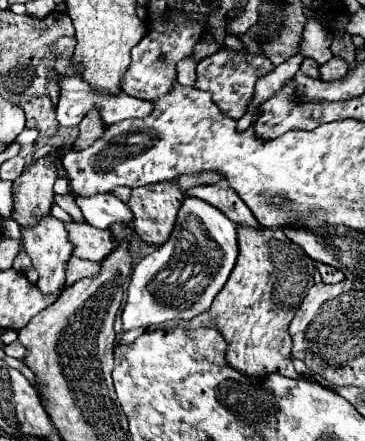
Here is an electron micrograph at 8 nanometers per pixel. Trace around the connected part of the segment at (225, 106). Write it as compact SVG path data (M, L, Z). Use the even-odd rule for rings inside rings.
M222 49L218 53L214 53L212 57L204 59L198 63L198 77L196 77L196 83L194 87L200 89L200 91L210 91L212 93L212 99L214 103L230 117L234 119L240 119L252 99L252 93L254 93L254 81L264 75L264 73L270 73L274 67L272 63L262 57L262 55L240 55L232 49Z

